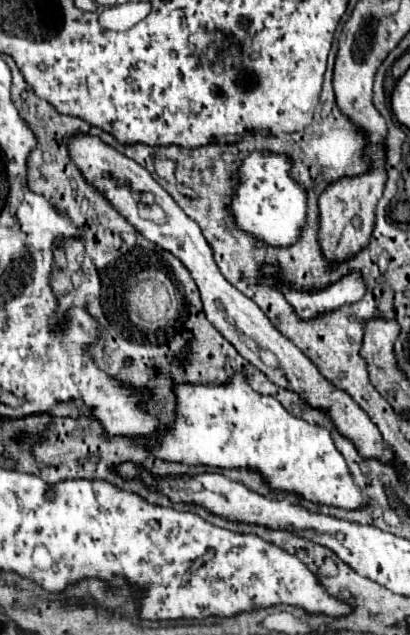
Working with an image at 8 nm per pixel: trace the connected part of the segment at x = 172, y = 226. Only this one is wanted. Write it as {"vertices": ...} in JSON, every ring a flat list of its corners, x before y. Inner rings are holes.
{"vertices":[[95,136,71,138,71,156,75,158,79,170,83,170,87,182,99,186,99,190,103,190,105,198,111,202,111,206,115,206,115,210,119,210,119,214,123,214,147,240,175,254,187,266,201,292,207,320,221,332,221,336,227,342,235,346,235,350,247,362,259,368,273,384,297,392,309,406,319,406,327,410,337,430,355,442,359,454,363,454,365,458,379,458,385,462,391,460,393,452,383,442,377,426,369,420,369,416,353,402,349,394,345,394,343,390,335,390,319,374,315,364,289,338,275,330,275,326,251,298,241,294,223,278,199,226,191,218,187,218,187,214,175,204,175,200,151,178,151,174,147,174,147,170,143,170,143,166,131,162,127,156,119,154,115,148,103,144]]}

